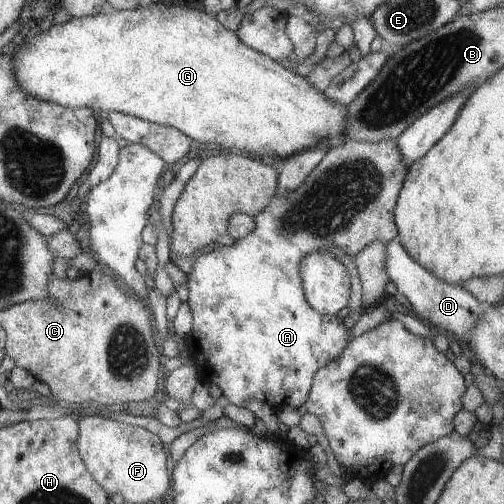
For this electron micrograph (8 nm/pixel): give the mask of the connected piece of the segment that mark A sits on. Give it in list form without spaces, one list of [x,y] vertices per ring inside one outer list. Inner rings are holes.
[[[383,139],[379,142],[373,141],[347,141],[346,143],[334,145],[327,150],[317,166],[305,177],[305,180],[290,193],[280,197],[275,194],[267,203],[267,206],[259,212],[253,213],[254,229],[247,235],[235,239],[232,246],[213,246],[206,249],[203,255],[199,255],[192,264],[192,271],[187,275],[186,287],[188,290],[187,306],[190,308],[192,316],[192,327],[185,336],[187,350],[193,354],[198,378],[205,384],[215,384],[221,389],[222,395],[227,398],[230,404],[242,406],[246,400],[257,399],[265,403],[273,410],[279,410],[284,406],[293,406],[296,408],[304,404],[307,393],[309,392],[314,374],[322,366],[331,362],[338,354],[341,354],[342,348],[347,342],[350,332],[345,330],[342,320],[332,315],[319,314],[315,309],[309,306],[305,300],[302,289],[301,277],[298,273],[298,264],[300,258],[303,258],[309,251],[320,250],[327,251],[326,248],[342,248],[345,254],[348,254],[352,260],[369,241],[380,240],[387,243],[396,236],[396,224],[394,221],[394,206],[396,203],[399,189],[401,188],[406,173],[406,164],[401,158],[400,150],[397,148],[395,139]]]

